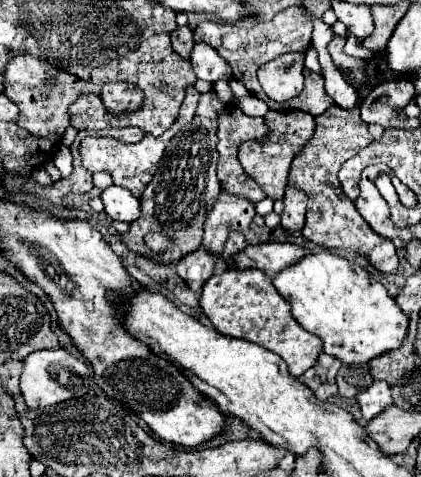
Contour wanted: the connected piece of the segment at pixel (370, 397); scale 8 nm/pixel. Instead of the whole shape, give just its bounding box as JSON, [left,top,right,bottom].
[356,382,392,420]

